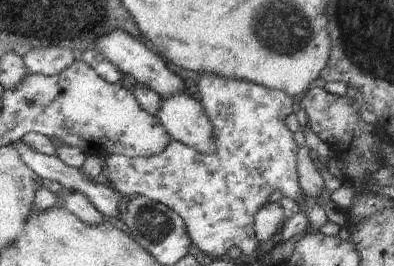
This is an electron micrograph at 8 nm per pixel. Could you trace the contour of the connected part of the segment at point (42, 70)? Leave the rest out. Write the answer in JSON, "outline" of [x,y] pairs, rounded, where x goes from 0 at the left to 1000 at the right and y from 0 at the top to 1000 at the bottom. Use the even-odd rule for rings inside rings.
{"outline":[[[150,165],[81,188],[58,218],[74,274],[117,289],[165,271],[193,229],[183,188],[150,173]]]}

